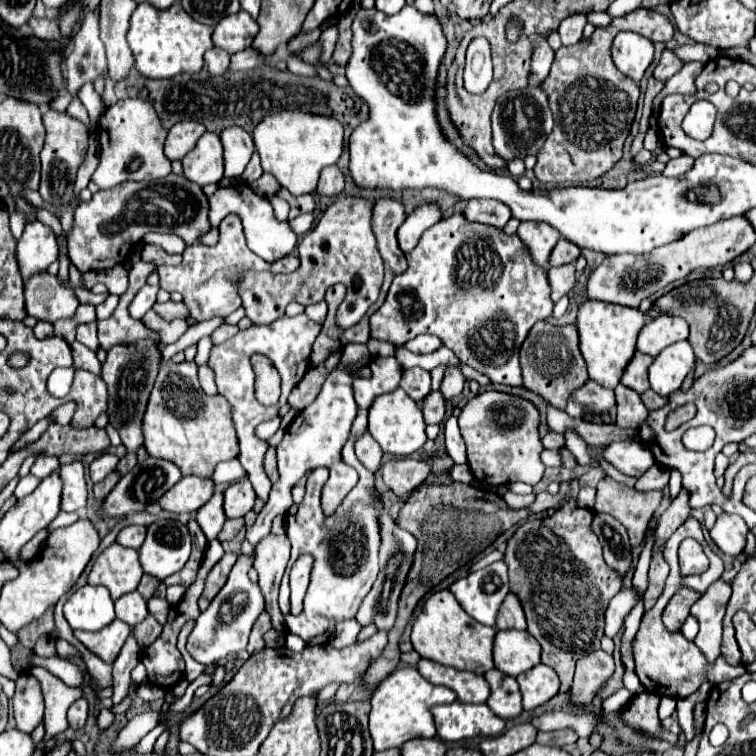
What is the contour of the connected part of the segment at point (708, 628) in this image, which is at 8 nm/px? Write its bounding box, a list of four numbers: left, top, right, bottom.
[692,579,732,663]

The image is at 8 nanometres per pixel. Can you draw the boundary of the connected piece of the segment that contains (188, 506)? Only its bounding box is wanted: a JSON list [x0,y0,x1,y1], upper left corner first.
[158,475,216,515]

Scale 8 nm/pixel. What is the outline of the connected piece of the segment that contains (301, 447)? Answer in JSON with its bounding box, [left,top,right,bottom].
[246,365,362,545]

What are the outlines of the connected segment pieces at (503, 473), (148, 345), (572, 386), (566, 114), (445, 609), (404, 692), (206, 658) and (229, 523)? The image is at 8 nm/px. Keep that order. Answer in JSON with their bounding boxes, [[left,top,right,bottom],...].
[[458,391,544,487],[102,341,162,475],[520,321,588,411],[534,9,674,183],[412,589,496,675],[370,667,456,749],[186,555,264,665],[218,519,244,541]]

